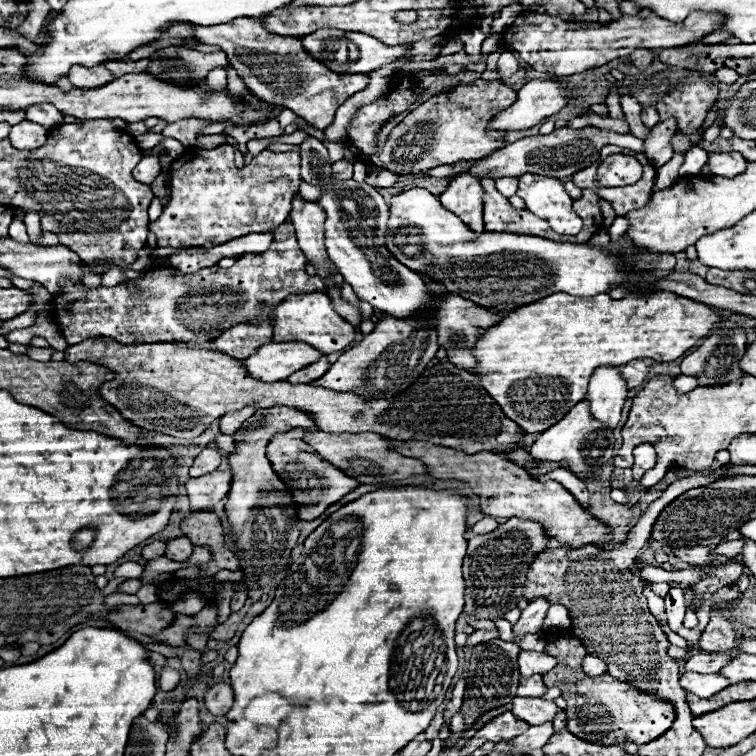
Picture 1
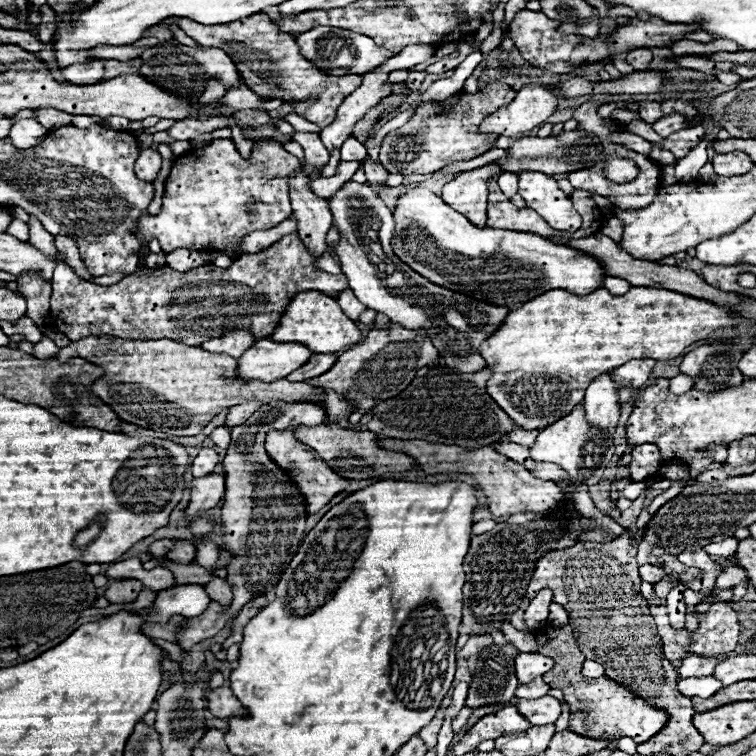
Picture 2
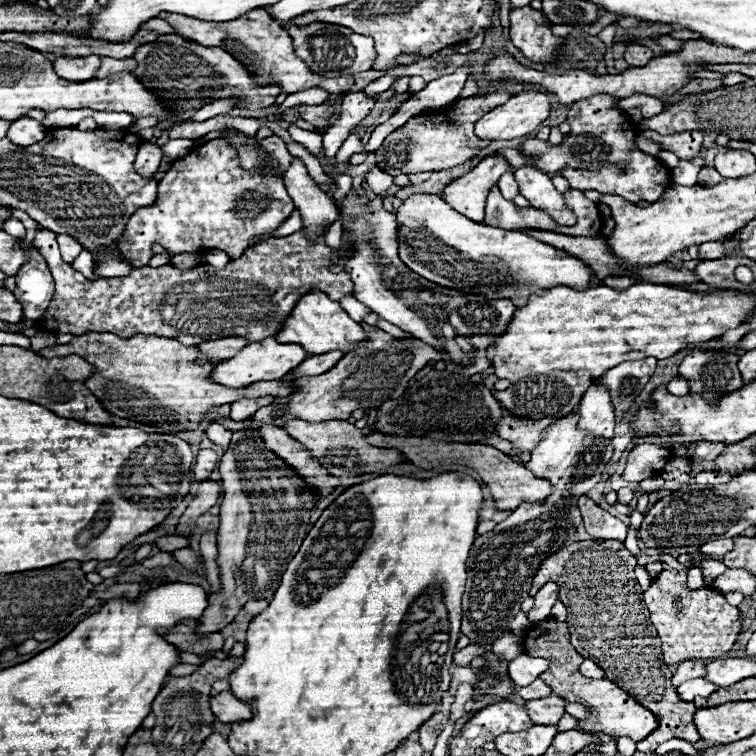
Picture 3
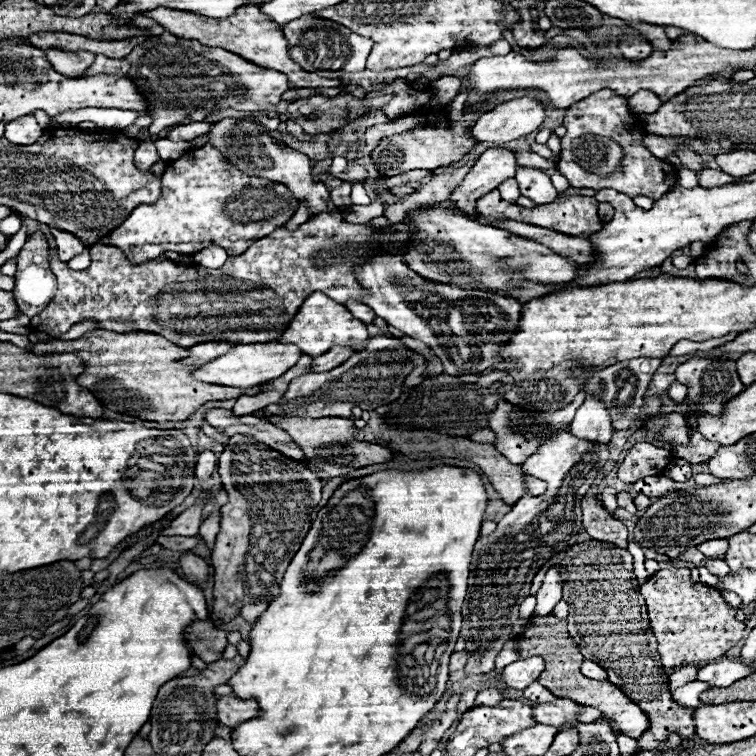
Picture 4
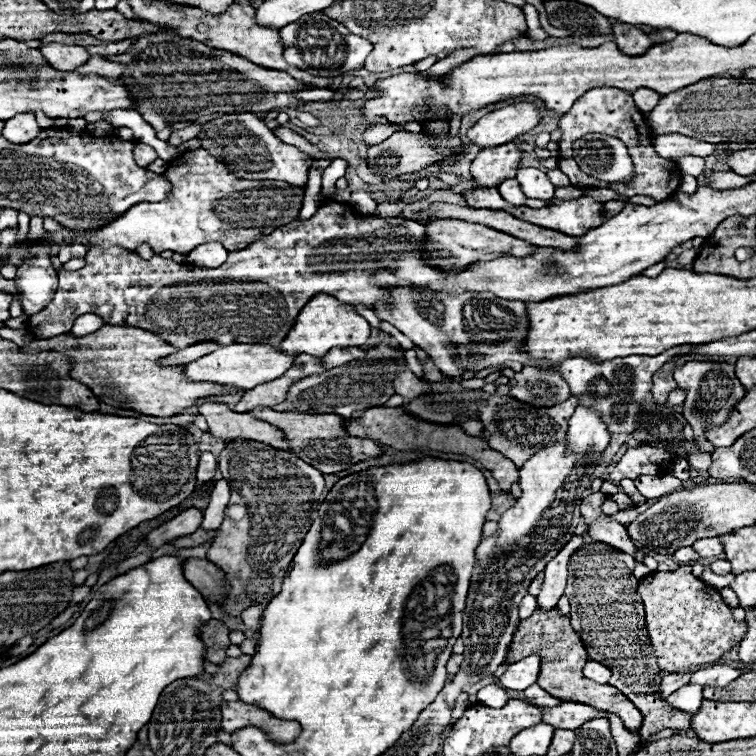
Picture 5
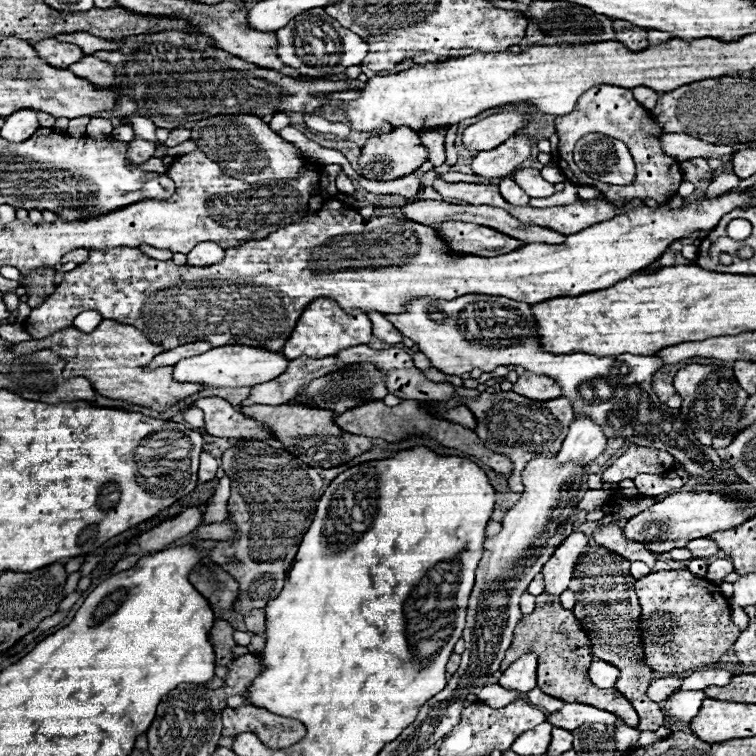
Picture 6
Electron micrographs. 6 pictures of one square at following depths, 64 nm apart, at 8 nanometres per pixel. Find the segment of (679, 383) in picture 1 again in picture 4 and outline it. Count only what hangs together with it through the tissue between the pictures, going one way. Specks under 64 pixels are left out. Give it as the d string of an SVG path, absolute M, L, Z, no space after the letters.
M674 382L674 384L670 386L670 390L668 390L668 396L670 396L670 400L674 400L674 402L684 402L684 400L686 400L686 394L688 394L688 388L686 388L684 384L680 384L680 382Z

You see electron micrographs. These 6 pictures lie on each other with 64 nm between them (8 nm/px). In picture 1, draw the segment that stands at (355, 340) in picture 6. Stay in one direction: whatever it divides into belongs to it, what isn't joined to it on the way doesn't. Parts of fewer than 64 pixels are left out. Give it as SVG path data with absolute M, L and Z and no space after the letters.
M310 292L310 294L296 294L288 296L280 308L274 310L272 318L274 328L274 342L306 342L320 350L322 354L332 354L348 348L356 338L356 328L346 322L340 314L336 314L330 298L324 292Z

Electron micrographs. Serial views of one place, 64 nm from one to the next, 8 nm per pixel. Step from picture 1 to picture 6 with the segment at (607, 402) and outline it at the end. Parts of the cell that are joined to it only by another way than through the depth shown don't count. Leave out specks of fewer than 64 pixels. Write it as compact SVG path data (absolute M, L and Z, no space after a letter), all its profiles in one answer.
M580 416L574 418L570 424L570 432L556 454L556 462L576 462L576 464L588 464L594 458L598 458L606 448L606 436L600 430L598 424L594 424L590 418Z

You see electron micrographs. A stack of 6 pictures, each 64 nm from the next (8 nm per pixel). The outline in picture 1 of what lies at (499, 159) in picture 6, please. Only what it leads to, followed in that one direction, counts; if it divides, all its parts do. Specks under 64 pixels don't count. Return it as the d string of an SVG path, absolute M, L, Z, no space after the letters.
M458 174L442 192L440 202L444 208L452 210L462 218L464 224L468 224L474 232L484 230L484 204L482 204L484 188L480 186L480 178L472 174Z

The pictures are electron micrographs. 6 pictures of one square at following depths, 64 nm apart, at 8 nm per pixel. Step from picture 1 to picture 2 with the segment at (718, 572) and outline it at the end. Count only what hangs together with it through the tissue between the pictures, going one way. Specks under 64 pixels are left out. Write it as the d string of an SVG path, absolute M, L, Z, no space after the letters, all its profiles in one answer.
M724 564L724 572L716 580L716 588L734 588L744 582L746 582L746 572L740 570L740 566Z

